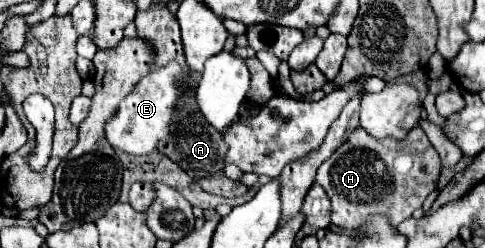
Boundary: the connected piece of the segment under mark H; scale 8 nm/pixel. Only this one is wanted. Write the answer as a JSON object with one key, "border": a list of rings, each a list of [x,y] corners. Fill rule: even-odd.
{"border":[[[357,127],[345,145],[341,145],[321,167],[317,173],[317,183],[325,189],[325,193],[331,199],[331,223],[341,229],[357,229],[365,223],[371,215],[385,215],[389,217],[391,225],[399,225],[401,221],[409,219],[415,209],[421,209],[425,197],[437,189],[441,175],[441,159],[435,153],[433,145],[427,141],[427,135],[421,127],[413,127],[409,135],[401,141],[381,141],[375,137],[369,137],[367,131]]]}

